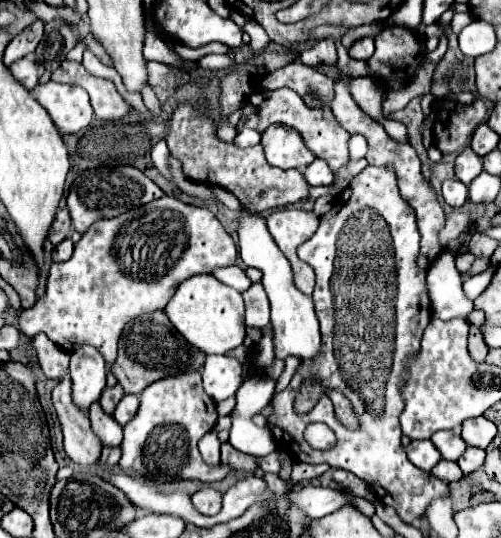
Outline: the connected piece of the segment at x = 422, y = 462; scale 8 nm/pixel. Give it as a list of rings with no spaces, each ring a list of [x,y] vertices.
[[[423,439],[423,441],[411,441],[407,445],[407,457],[419,469],[431,471],[439,463],[441,453],[435,449],[435,445],[429,439]]]

